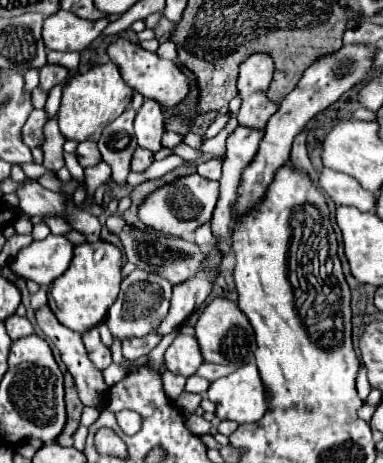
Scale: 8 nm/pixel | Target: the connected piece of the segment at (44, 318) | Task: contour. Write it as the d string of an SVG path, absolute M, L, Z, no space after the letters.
M44 306L42 310L36 312L38 318L38 326L42 328L42 332L56 344L56 348L60 350L62 362L68 366L68 372L74 376L74 384L78 388L80 400L84 406L94 406L102 400L104 392L108 390L102 372L90 362L84 344L82 344L82 336L74 330L64 328L56 316L50 312L48 306Z

